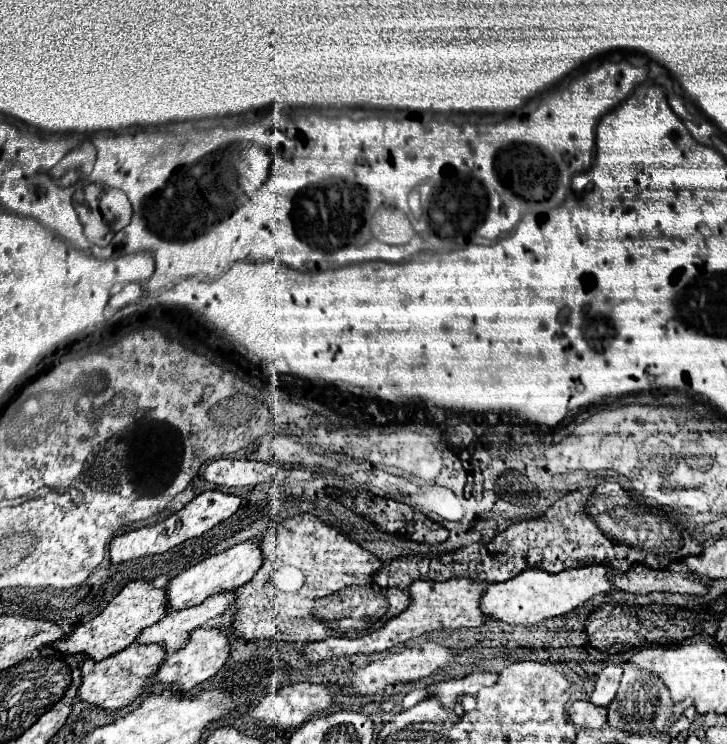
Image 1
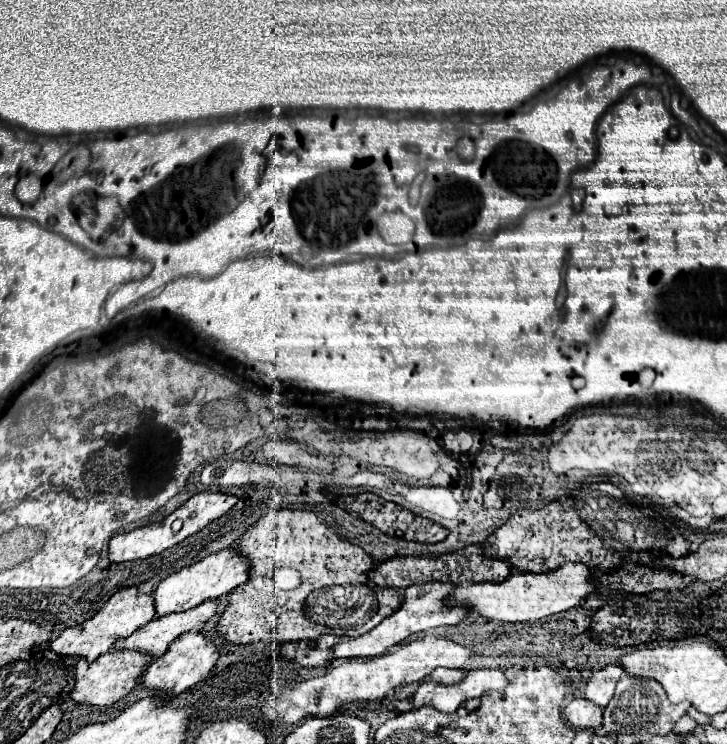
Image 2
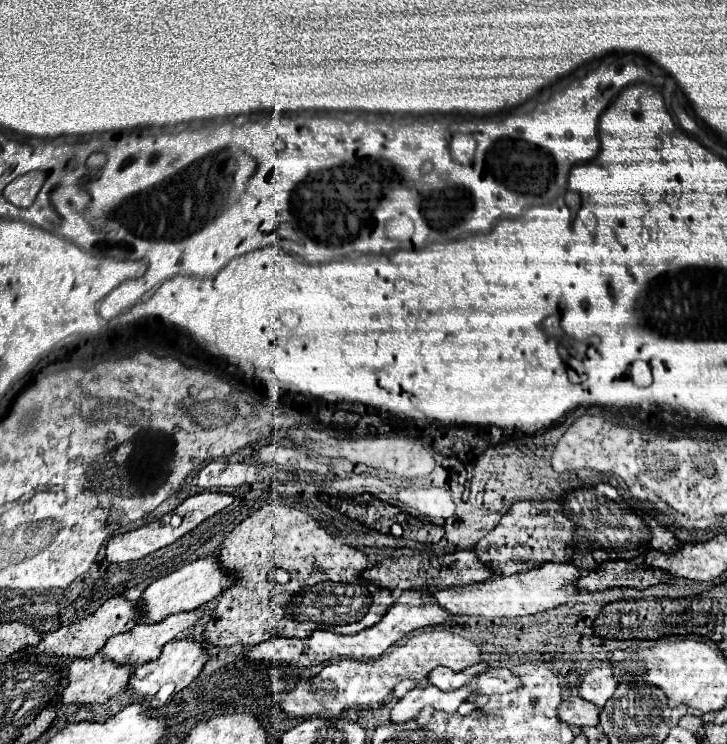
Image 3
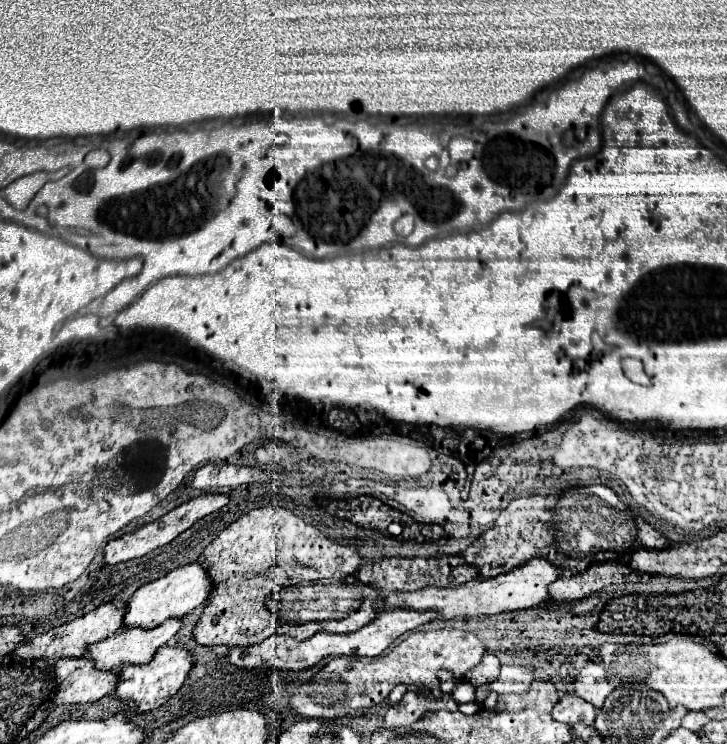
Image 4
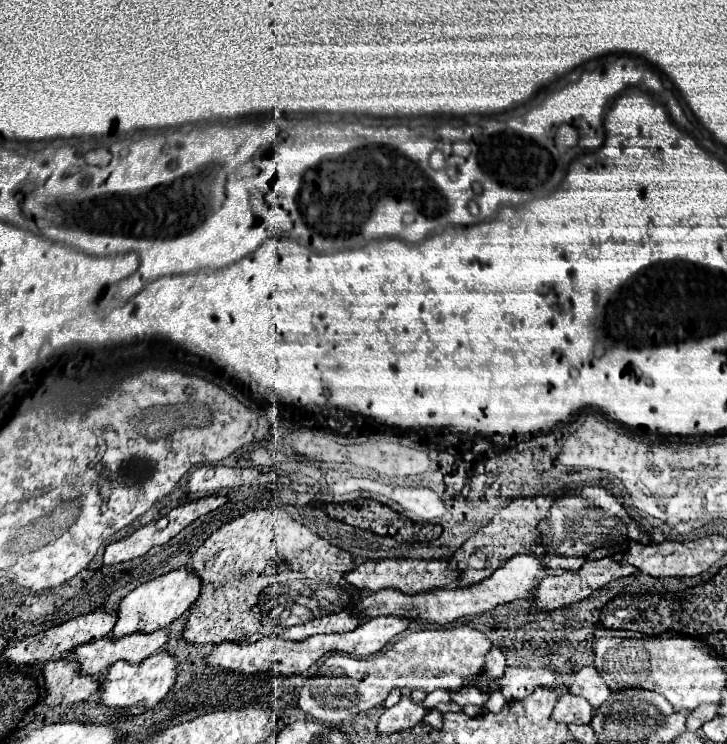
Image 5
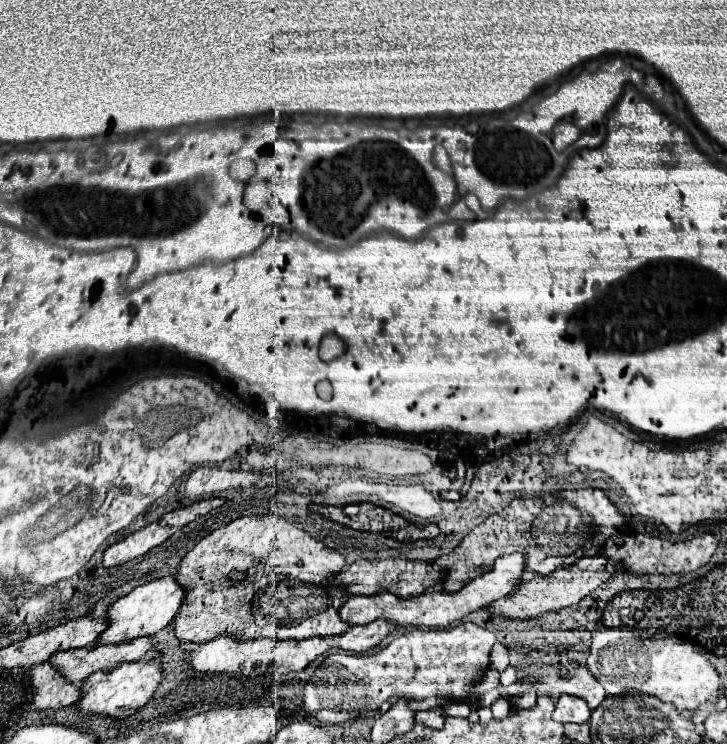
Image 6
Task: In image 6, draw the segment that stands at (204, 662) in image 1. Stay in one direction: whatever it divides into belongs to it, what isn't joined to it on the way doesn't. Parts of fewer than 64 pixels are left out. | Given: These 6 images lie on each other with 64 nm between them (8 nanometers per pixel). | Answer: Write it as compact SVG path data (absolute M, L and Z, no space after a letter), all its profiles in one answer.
M148 660L144 664L142 662L118 664L116 668L108 672L96 672L82 682L80 700L74 704L74 710L82 714L126 718L152 698L152 692L158 688L160 680L162 680L162 670L160 670L158 660Z

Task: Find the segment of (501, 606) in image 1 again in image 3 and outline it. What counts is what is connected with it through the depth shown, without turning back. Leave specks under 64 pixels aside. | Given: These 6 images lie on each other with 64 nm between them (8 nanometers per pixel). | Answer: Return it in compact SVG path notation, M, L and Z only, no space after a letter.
M544 562L538 568L514 574L514 576L496 576L494 580L476 582L468 586L454 586L444 590L432 590L432 598L440 604L440 608L448 610L448 614L470 614L470 616L486 616L486 618L502 618L502 616L526 616L538 614L558 604L568 602L570 594L574 594L574 580L580 578L582 572L572 564Z

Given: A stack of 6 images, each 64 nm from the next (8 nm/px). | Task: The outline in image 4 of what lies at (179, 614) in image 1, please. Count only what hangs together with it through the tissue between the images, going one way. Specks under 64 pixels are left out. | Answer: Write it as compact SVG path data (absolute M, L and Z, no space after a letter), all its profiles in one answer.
M180 618L166 620L158 628L128 628L114 636L90 644L84 658L94 662L98 670L116 670L120 664L148 664L156 650L164 646L180 630Z

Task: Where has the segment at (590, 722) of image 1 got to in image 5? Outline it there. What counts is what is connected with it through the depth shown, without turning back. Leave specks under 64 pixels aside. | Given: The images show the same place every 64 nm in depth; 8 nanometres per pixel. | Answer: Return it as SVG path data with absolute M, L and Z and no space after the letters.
M562 694L552 712L552 720L564 724L590 724L592 716L594 708L588 704L588 700L574 694Z

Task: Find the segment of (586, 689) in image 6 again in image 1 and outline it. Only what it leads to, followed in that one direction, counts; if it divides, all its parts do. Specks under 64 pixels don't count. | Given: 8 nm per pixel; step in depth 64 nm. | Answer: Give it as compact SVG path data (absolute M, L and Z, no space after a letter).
M616 664L606 666L598 676L594 684L594 692L590 694L590 702L596 706L608 706L618 690L618 682L622 676L622 668Z

